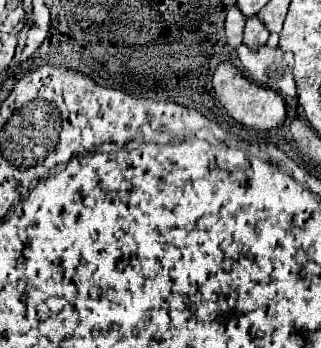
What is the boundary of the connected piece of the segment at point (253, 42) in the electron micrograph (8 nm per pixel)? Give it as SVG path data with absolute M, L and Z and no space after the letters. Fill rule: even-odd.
M252 16L252 18L246 18L246 28L244 28L244 44L250 46L252 50L260 48L266 44L270 32L266 30L266 26L260 22L258 16Z

